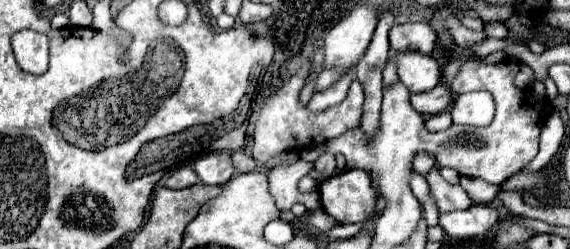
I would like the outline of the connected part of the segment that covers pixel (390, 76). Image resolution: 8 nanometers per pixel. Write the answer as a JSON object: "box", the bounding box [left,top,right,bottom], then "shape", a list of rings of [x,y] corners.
{"box":[382,52,399,87],"shape":[[[394,52],[391,55],[389,61],[387,62],[388,64],[386,65],[385,69],[382,72],[383,83],[385,87],[392,85],[395,82],[395,80],[398,79],[398,76],[396,73],[396,66],[393,62],[393,58],[395,57],[394,55],[398,53],[399,52]]]}

